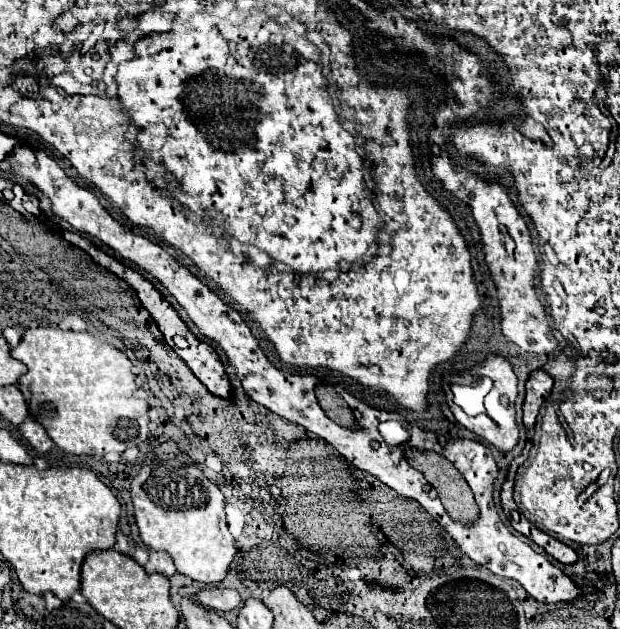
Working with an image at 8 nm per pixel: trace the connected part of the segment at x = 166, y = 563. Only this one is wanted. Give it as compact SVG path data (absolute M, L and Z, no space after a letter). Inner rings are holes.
M154 550L150 552L150 560L144 566L144 570L148 574L160 572L160 574L164 574L168 578L172 578L176 574L176 566L174 566L174 560L170 558L170 554L168 552L154 552Z

